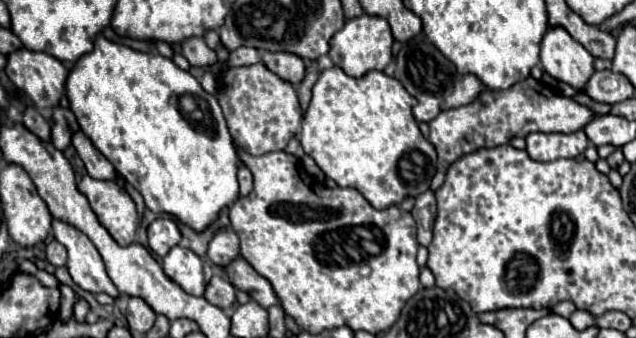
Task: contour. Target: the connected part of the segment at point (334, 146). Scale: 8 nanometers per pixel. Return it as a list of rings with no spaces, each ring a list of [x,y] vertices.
[[[340,67],[326,69],[314,85],[312,101],[302,117],[302,149],[316,161],[326,177],[334,179],[340,187],[358,189],[376,209],[400,205],[406,197],[416,197],[428,191],[436,173],[436,149],[420,133],[418,121],[412,115],[414,105],[416,99],[402,87],[402,83],[382,71],[370,71],[364,77],[354,79]]]

